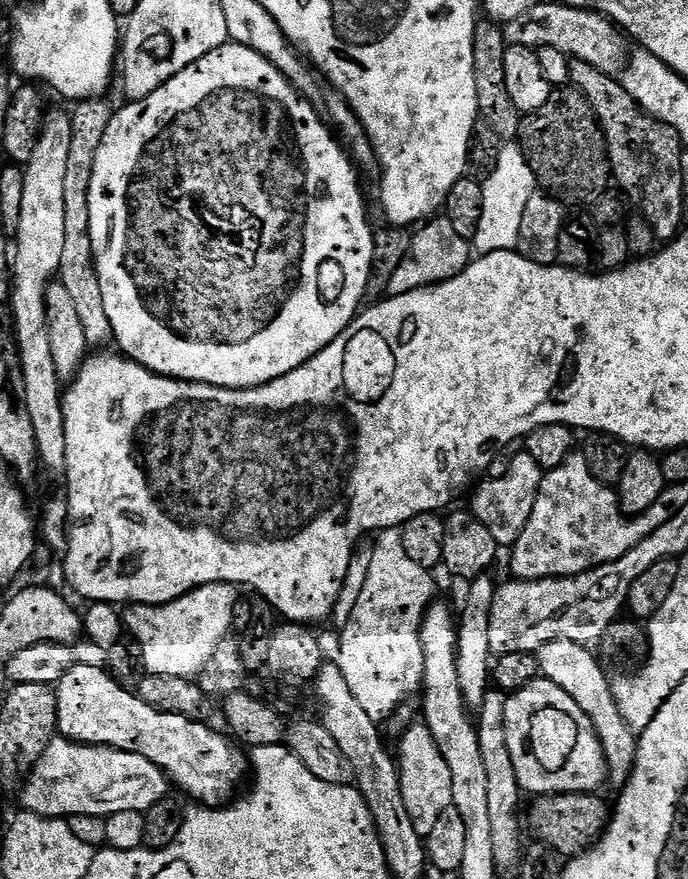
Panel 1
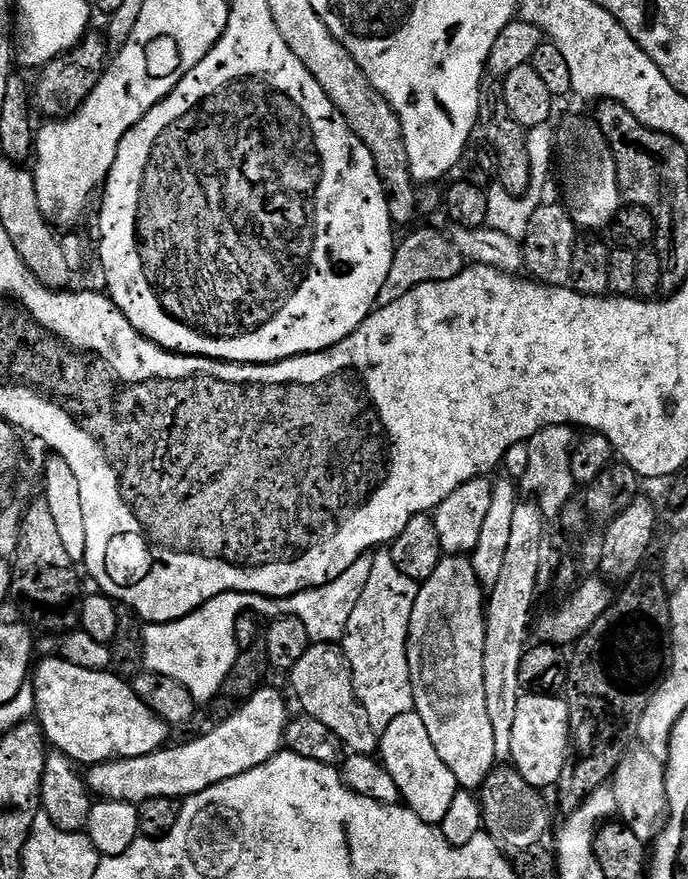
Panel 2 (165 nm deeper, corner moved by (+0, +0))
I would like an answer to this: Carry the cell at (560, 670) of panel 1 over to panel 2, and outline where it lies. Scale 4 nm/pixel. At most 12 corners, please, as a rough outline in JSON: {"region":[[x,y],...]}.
{"region":[[635,746],[610,787],[616,816],[645,842],[668,815],[665,761]]}

